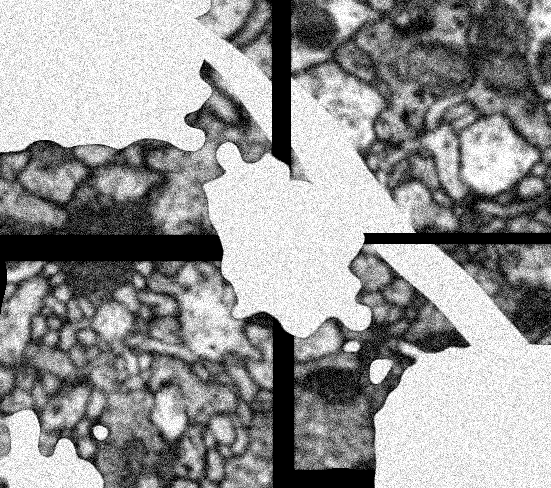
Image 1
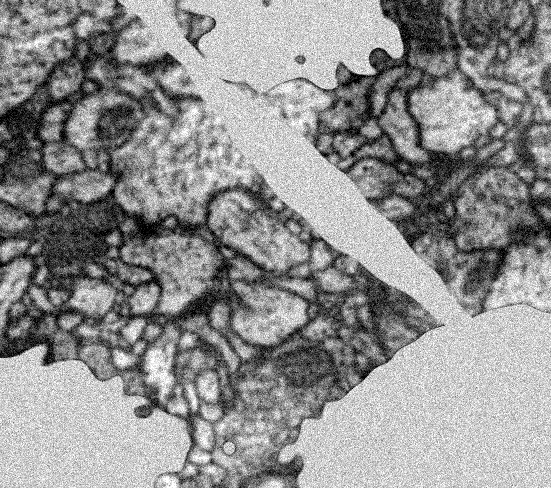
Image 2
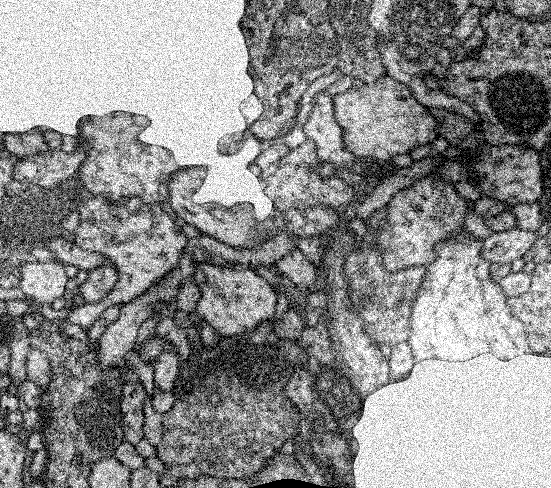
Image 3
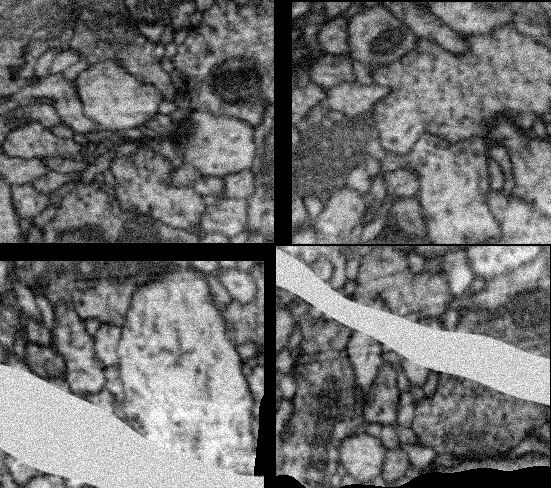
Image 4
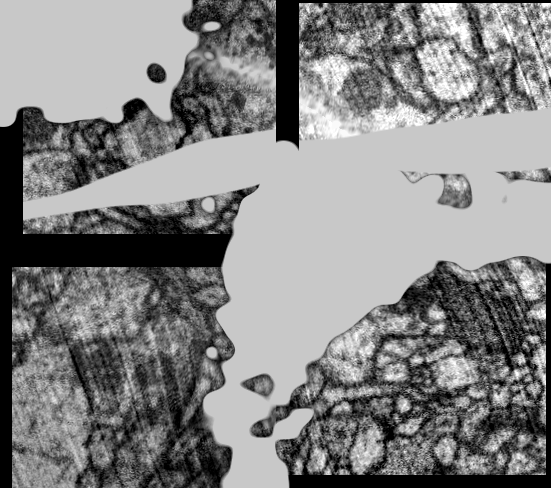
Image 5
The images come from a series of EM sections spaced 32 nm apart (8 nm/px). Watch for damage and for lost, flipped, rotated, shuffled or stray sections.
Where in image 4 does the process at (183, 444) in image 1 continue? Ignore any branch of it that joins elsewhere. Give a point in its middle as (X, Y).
(383, 404)

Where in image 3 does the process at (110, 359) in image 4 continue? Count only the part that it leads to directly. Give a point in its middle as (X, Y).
(402, 362)

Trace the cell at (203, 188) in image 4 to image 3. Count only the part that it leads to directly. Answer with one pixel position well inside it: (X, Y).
(503, 222)

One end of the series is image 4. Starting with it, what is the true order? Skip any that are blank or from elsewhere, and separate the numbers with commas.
4, 1, 5, 2, 3

